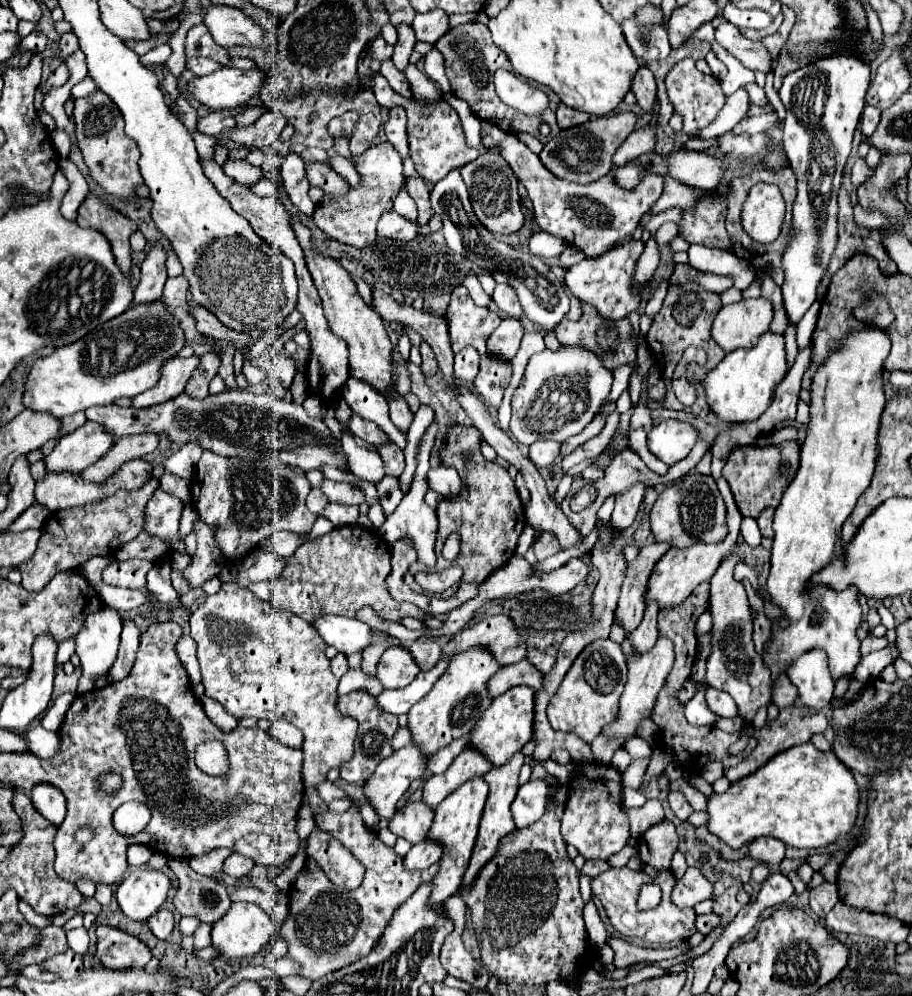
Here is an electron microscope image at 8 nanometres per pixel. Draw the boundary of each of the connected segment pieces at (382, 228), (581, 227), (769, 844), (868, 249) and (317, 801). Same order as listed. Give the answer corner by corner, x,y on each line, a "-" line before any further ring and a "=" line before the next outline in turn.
386,211
378,221
378,235
380,237
410,241
416,237
416,233
418,233
418,227
414,225
414,221
402,217
396,211
=
492,127
492,131
482,137
482,143
488,149
492,149
494,145
500,147
502,157
508,161
508,165
514,169
516,177
524,183
528,191
540,229
566,239
586,257
598,257
616,247
624,237
632,235
640,223
640,217
662,195
664,179
658,173
644,173
644,179
634,189
624,189
622,185
618,185
612,171
606,177
588,185
558,179
542,165
536,153
532,153
522,141
516,139
516,135
504,133
500,127
=
758,837
748,843
748,857
758,863
780,865
785,854
786,847
774,837
=
844,189
838,195
838,207
840,207
840,213
838,213
840,239
838,239
838,247
834,251
834,259
830,263
828,273
836,273
840,269
840,265
844,265
854,253
868,253
868,255
876,257
882,273
886,273
886,275
896,273
896,263
888,257
886,247
880,239
880,233
874,229
862,229
862,227
854,225
850,197
=
224,583
222,589
216,593
216,595
210,595
206,597
206,601
194,611
190,613
190,627
192,627
192,639
198,643
198,661
200,661
200,673
202,673
202,685
204,685
204,695
212,697
214,701
218,701
230,715
234,715
236,719
240,717
256,717
256,719
268,719
268,721
276,721
276,719
284,719
284,721
290,721
292,725
296,725
298,729
302,729
304,733
304,769
302,769
302,779
304,779
304,787
306,787
306,797
310,801
310,811
312,815
318,815
320,811
320,805
324,805
324,801
320,799
318,791
316,791
316,785
320,781
326,779
328,771
334,769
334,767
342,767
344,763
348,763
352,759
352,747
354,747
354,739
356,739
356,733
358,733
358,721
352,719
352,717
346,717
340,713
338,709
338,693
336,693
336,687
338,687
338,679
330,673
330,659
324,655
324,649
326,649
326,643
324,639
320,637
320,633
316,633
316,629
306,623
304,619
296,617
294,613
290,611
280,611
280,609
274,609
270,603
258,599
248,587
240,587
238,583

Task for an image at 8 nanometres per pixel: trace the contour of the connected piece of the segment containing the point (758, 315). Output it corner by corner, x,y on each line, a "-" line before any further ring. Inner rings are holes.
766,297
742,299
724,305
712,325
712,337
730,353
740,347
754,347
758,337
768,331
772,321
772,303

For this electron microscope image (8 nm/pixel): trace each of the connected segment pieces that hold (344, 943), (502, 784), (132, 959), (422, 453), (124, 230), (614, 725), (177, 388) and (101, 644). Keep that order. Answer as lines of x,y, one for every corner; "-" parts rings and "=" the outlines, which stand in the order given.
352,799
346,813
338,815
322,811
316,821
324,831
336,835
336,839
344,843
362,865
366,865
366,875
360,889
348,891
332,885
316,861
306,861
298,879
292,883
288,907
290,915
280,927
280,937
290,943
288,957
302,965
300,975
310,979
324,977
356,963
360,957
366,957
384,935
394,911
418,889
422,881
420,871
406,869
404,859
364,825
360,817
360,803
356,799
=
518,751
506,765
492,767
492,769
484,775
484,779
486,779
488,785
490,785
490,795
488,795
488,801
486,801
484,817
482,817
482,821
480,821
480,833
478,833
478,839
476,839
476,849
474,849
474,853
472,853
472,861
470,861
470,865
468,865
468,871
466,871
466,875
464,875
464,881
462,881
464,885
466,885
466,883
472,883
472,879
476,877
476,873
480,871
480,867
486,865
486,863
492,859
492,855
494,855
496,849
498,849
500,837
504,837
504,835
508,835
512,829
516,829
514,819
512,819
512,813
510,813
510,805
512,805
512,801
514,801
514,797
516,797
516,791
518,791
518,775
520,775
522,765
524,765
524,753
=
100,925
96,929
98,937
98,959
104,967
124,969
124,967
146,967
152,959
148,945
134,935
120,931
110,925
=
434,418
419,444
419,454
417,454
416,457
416,470
414,479
412,479
412,487
410,487
410,491
404,495
404,499
400,501
400,505
396,507
396,511
394,511
394,513
386,519
386,523
380,527
380,533
382,533
382,537
384,537
386,541
390,541
390,537
392,537
392,539
398,539
398,537
402,537
404,533
410,533
410,535
414,537
414,547
416,547
416,553
418,553
418,561
422,561
422,563
428,565
428,567
434,567
434,565
436,565
434,543
436,543
438,521
436,521
436,511
426,505
424,495
426,495
426,491
428,491
428,477
426,477
426,475
430,469
429,459
435,447
438,430
438,422
=
88,193
88,197
78,207
76,223
80,227
94,227
94,229
100,229
102,233
106,233
106,237
112,245
112,253
116,257
116,263
124,269
124,273
130,271
132,259
130,259
128,237
136,229
136,223
132,219
128,219
122,213
118,213
116,209
112,209
98,195
=
660,635
656,645
646,653
640,653
638,649
632,647
632,653
628,655
628,683
620,697
618,715
610,725
606,725
602,729
600,735
606,739
624,739
624,741
638,737
638,729
640,729
642,721
652,717
656,697
662,691
672,667
674,667
674,643
666,635
=
196,355
188,357
188,359
174,357
172,361
168,361
164,365
160,381
152,389
136,395
132,399
132,405
134,407
152,407
152,405
178,397
184,391
188,379
192,377
192,373
196,371
198,365
200,365
200,357
196,357
=
102,607
100,613
90,613
84,621
84,627
76,635
76,655
80,657
80,667
82,667
82,677
78,681
76,693
88,693
96,687
96,679
108,673
112,667
112,661
116,659
118,643
120,643
120,633
122,633
122,621
116,609
112,607

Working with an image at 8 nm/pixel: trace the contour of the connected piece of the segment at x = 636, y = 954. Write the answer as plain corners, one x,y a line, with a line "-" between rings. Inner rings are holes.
608,937
606,943
614,949
615,957
613,963
616,967
628,967
630,963
635,962
656,962
663,959
674,959
674,957
680,957
682,953
692,949
688,943
682,943
678,947
654,950
634,945
634,943
628,943
628,941
618,939
618,937

